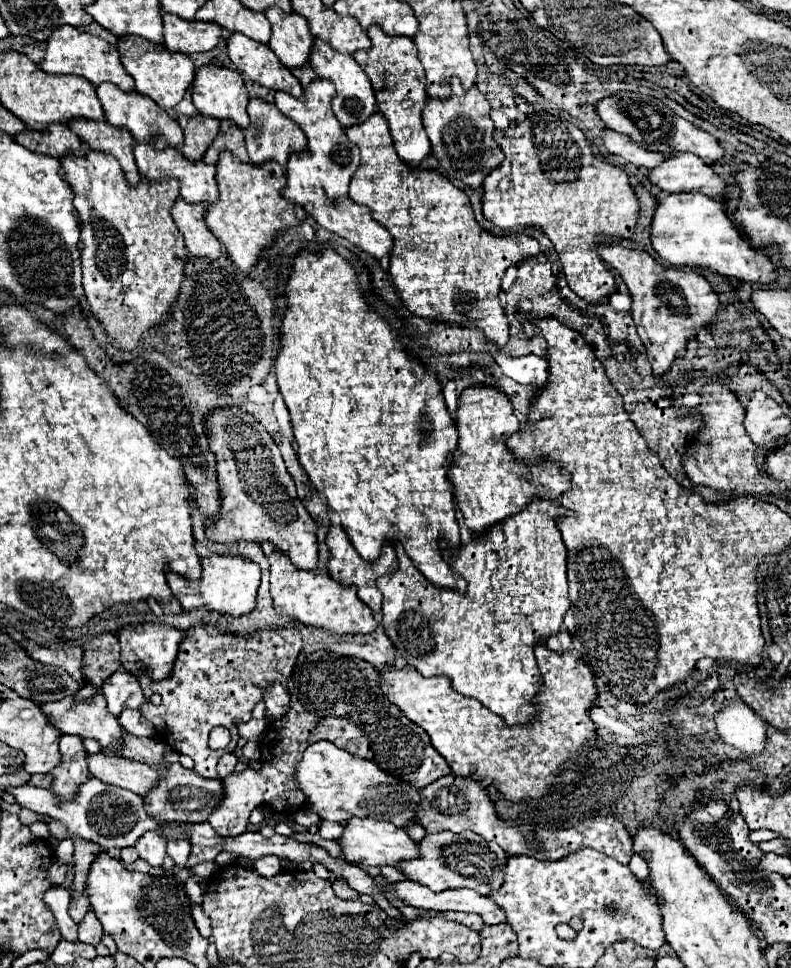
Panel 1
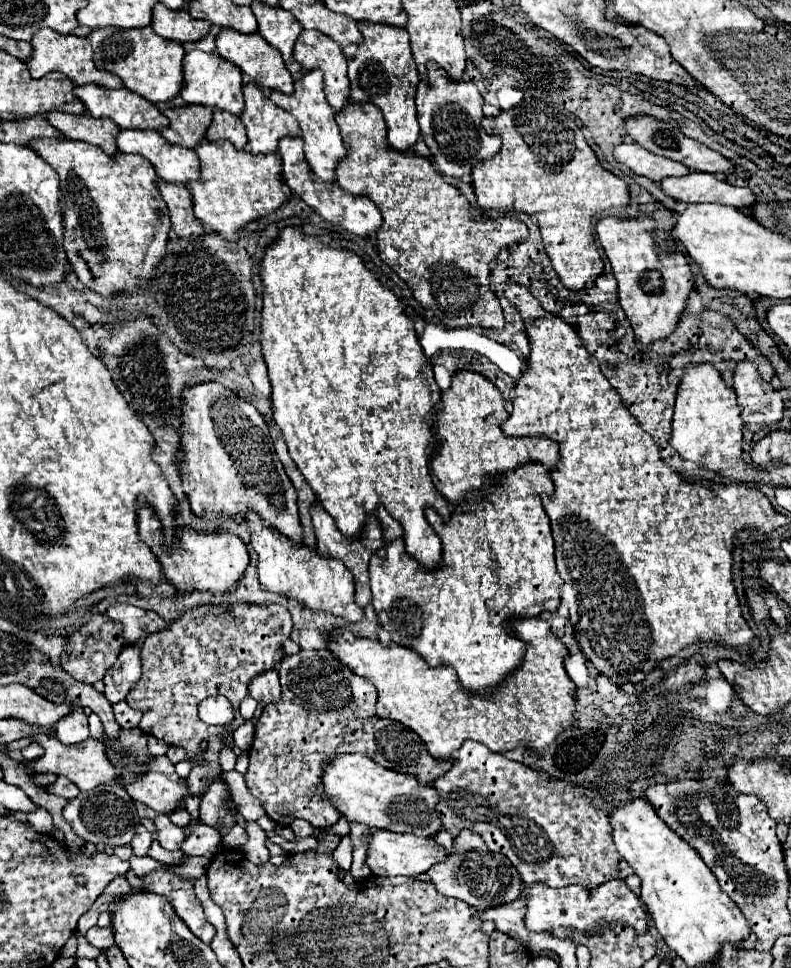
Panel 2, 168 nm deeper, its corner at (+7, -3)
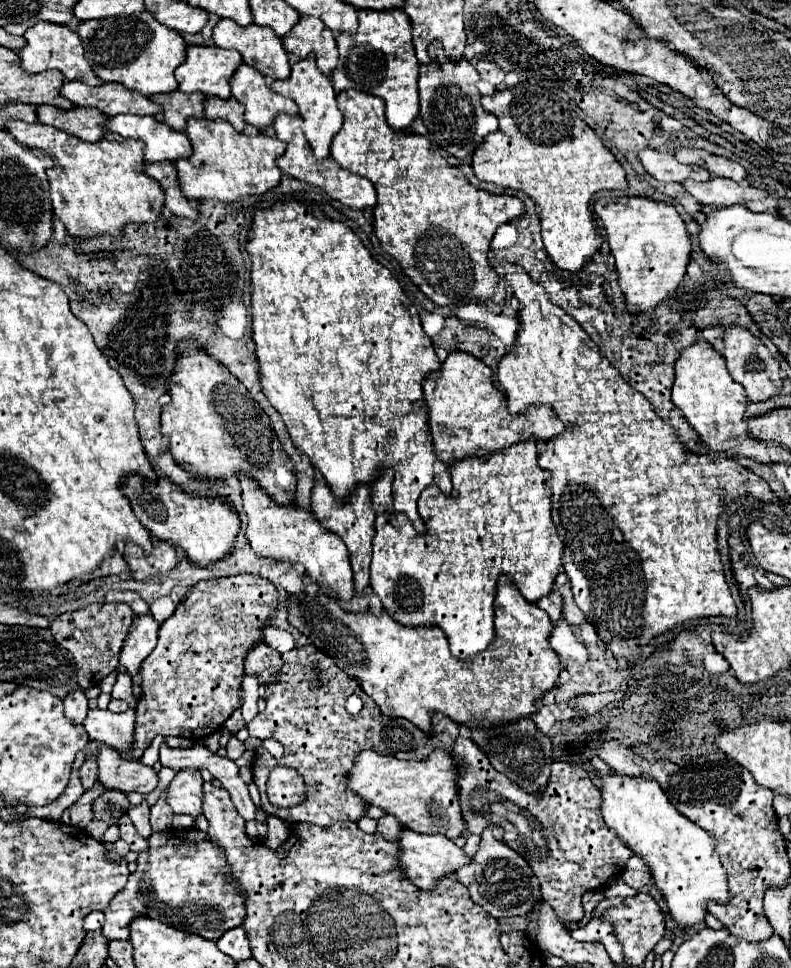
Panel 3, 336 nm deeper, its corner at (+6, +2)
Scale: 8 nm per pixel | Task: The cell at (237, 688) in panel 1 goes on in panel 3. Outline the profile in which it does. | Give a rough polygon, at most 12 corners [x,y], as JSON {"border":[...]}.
{"border":[[191,588],[141,662],[135,740],[203,738],[241,704],[279,592]]}

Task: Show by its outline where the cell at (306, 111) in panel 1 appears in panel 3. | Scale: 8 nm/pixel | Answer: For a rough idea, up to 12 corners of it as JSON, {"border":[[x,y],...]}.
{"border":[[313,56],[271,90],[289,96],[305,120],[317,160],[327,160],[343,126],[331,80]]}

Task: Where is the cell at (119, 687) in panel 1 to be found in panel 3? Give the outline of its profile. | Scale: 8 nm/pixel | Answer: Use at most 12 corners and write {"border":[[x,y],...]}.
{"border":[[135,616],[119,666],[135,676],[157,644],[159,622]]}

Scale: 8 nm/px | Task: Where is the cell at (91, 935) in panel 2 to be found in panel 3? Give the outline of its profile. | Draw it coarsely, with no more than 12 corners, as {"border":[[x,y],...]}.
{"border":[[195,828],[153,832],[105,908],[207,940],[243,922],[225,854]]}

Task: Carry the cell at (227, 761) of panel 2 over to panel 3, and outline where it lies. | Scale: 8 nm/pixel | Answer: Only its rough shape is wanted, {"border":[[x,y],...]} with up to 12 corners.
{"border":[[235,736],[227,742],[227,758],[237,760],[245,746]]}

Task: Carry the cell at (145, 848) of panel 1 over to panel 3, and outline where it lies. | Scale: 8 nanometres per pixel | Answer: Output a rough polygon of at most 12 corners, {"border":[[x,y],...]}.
{"border":[[145,800],[129,808],[129,818],[143,838],[151,836]]}

